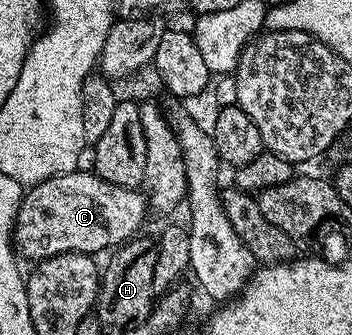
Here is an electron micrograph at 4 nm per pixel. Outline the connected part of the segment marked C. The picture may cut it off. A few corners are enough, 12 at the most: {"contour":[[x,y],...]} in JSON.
{"contour":[[96,171],[32,185],[16,227],[46,255],[140,233],[144,200]]}

